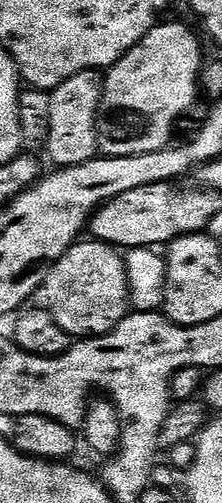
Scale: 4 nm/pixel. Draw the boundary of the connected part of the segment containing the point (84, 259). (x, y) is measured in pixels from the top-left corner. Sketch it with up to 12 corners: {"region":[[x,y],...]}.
{"region":[[75,242],[49,267],[48,310],[72,337],[128,314],[111,244]]}

